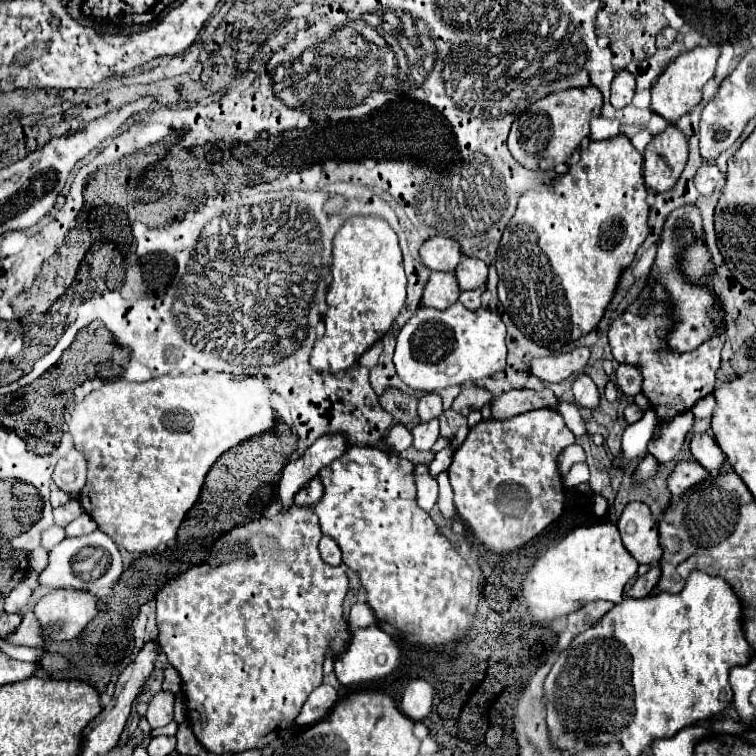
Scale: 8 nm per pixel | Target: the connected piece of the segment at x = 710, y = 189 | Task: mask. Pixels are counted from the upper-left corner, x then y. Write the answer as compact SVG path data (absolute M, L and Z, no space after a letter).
M703 164L695 174L695 186L703 196L711 196L717 188L721 188L725 176L719 172L715 164Z

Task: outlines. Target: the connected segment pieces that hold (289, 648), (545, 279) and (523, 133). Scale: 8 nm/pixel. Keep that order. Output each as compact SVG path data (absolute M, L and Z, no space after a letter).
M291 506L289 512L283 514L275 514L269 520L257 520L257 522L249 522L245 526L233 528L231 532L223 534L211 548L209 558L199 564L189 568L185 574L181 574L177 580L169 582L157 596L157 626L159 626L159 644L161 644L161 652L167 654L169 662L173 668L177 668L177 672L181 674L183 680L183 694L187 698L187 722L191 724L197 740L213 754L223 754L223 752L243 752L249 748L263 748L269 742L273 742L277 738L277 734L287 728L297 714L301 712L305 700L309 698L309 694L321 686L323 682L323 656L327 650L333 650L335 654L343 652L343 648L347 648L349 644L349 630L347 630L347 622L343 622L343 598L349 590L349 578L347 578L347 566L339 564L339 566L329 566L321 560L317 544L321 538L321 528L319 528L319 520L313 512L313 508L303 508L303 506Z
M621 134L611 138L611 140L601 140L601 142L591 140L589 146L581 150L581 160L577 164L571 164L569 170L561 178L555 178L549 184L543 184L537 190L527 192L519 198L519 206L503 232L503 238L501 238L501 244L497 250L497 264L495 266L497 266L497 274L499 274L499 302L505 306L505 312L511 316L515 326L527 338L531 338L533 342L537 342L543 348L549 348L551 352L561 352L565 346L569 346L571 342L589 334L599 324L599 320L607 312L607 308L609 308L609 304L619 288L623 272L631 266L637 250L641 248L641 244L647 238L649 206L647 206L645 198L647 198L647 188L645 188L645 180L643 180L643 156L633 148L629 138L625 138Z
M595 86L571 88L545 96L543 100L537 100L515 118L507 146L513 158L527 170L551 172L559 164L569 164L581 140L589 138L591 134L589 124L595 116L601 116L601 108L603 108L603 96Z

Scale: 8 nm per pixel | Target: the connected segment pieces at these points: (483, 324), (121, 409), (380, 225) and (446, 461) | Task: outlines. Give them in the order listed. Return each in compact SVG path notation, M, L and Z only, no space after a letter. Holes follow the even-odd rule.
M455 302L447 310L421 306L397 334L395 368L397 376L413 390L437 392L449 386L471 386L505 370L507 346L503 320L485 308L467 310Z
M205 372L205 374L195 374L195 376L179 374L179 376L159 376L159 378L153 378L147 382L130 382L121 375L121 378L105 382L99 390L93 390L91 394L87 394L85 400L75 405L70 412L69 434L73 436L75 448L87 460L87 484L81 490L79 504L83 506L83 510L87 514L91 514L91 518L97 522L99 530L109 534L117 546L123 546L127 552L135 552L135 554L153 552L159 544L165 544L167 540L175 538L179 524L185 518L187 510L197 502L197 498L201 494L201 486L205 482L205 476L211 470L211 466L215 464L215 460L221 454L225 454L227 450L231 450L233 446L237 446L257 434L263 434L265 430L271 430L275 426L275 414L277 412L271 406L271 388L267 386L265 378L261 378L261 376L235 376L229 372ZM161 412L189 412L189 418L161 418Z
M375 216L349 218L333 240L331 286L327 292L329 310L325 314L325 334L315 342L311 366L317 372L337 374L357 364L375 342L393 326L407 300L407 278L403 272L397 234Z
M448 445L435 454L435 459L428 466L429 473L432 477L436 478L442 471L447 471L452 462L453 454L451 453L454 453L454 450Z

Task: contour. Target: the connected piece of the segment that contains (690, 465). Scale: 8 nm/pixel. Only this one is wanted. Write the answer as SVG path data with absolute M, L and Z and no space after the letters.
M681 462L669 476L669 490L671 490L671 494L679 496L679 494L687 492L687 488L693 488L695 484L703 482L707 476L709 476L709 472L703 470L697 462Z

